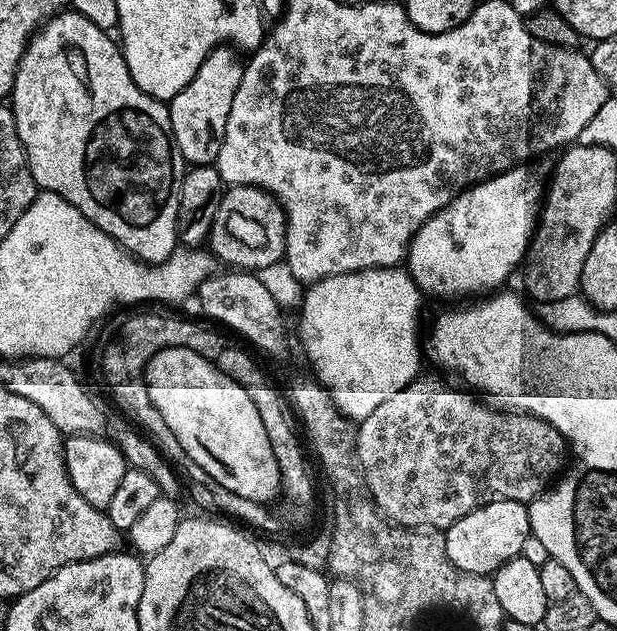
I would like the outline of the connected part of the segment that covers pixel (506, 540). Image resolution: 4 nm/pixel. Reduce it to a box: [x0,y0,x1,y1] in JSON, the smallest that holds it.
[444,500,529,576]

